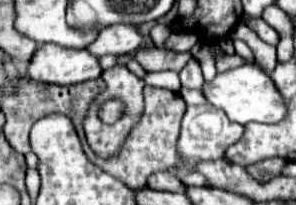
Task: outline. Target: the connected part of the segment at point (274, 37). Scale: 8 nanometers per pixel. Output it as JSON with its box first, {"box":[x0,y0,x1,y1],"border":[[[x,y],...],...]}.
{"box":[250,18,280,46],"border":[[[262,18],[260,20],[252,20],[250,22],[250,28],[264,40],[264,42],[268,42],[268,44],[274,44],[274,46],[278,46],[278,42],[280,42],[280,36],[276,34],[276,30],[272,28],[272,26],[268,26]]]}

